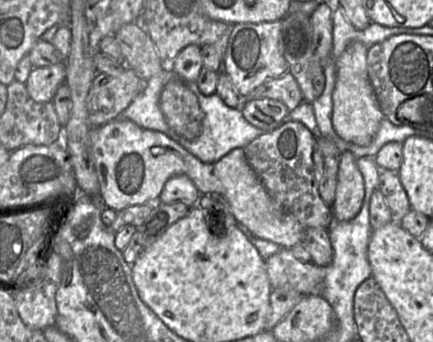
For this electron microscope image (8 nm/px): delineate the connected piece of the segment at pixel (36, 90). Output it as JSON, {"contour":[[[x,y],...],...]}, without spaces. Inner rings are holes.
{"contour":[[[66,63],[34,67],[25,83],[30,97],[38,103],[52,101],[58,87],[66,81]]]}

